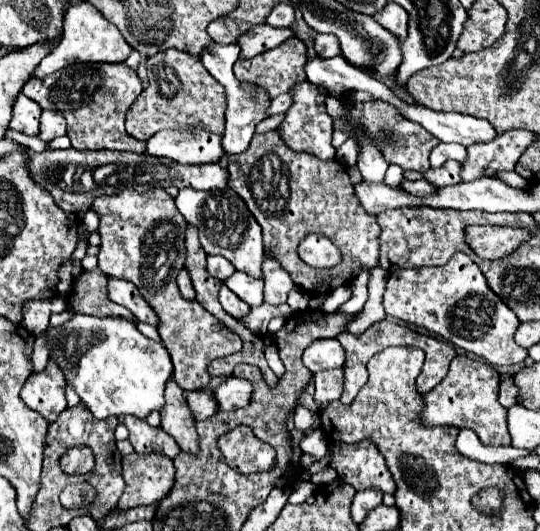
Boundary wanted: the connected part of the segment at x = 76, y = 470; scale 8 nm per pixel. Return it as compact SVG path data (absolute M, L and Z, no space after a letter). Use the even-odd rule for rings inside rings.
M86 448L84 456L62 456L60 466L68 474L84 474L94 468L94 454L90 448Z

